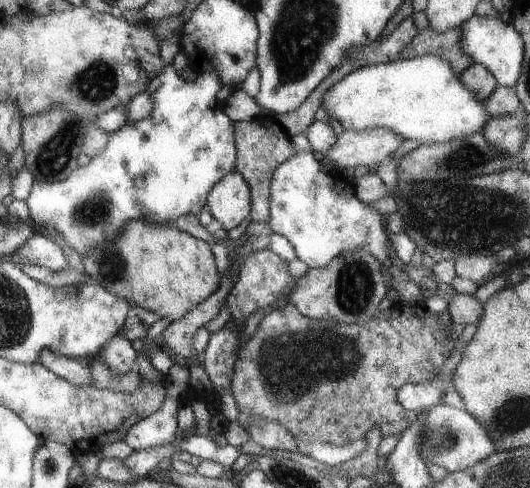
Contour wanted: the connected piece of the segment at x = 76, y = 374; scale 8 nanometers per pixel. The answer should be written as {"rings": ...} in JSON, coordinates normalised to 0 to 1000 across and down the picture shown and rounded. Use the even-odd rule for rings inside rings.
{"rings":[[[79,717],[68,738],[83,754],[102,764],[109,775],[125,779],[125,783],[136,783],[143,791],[170,791],[174,787],[166,758],[153,738],[125,734],[125,730],[102,725],[94,717]]]}

